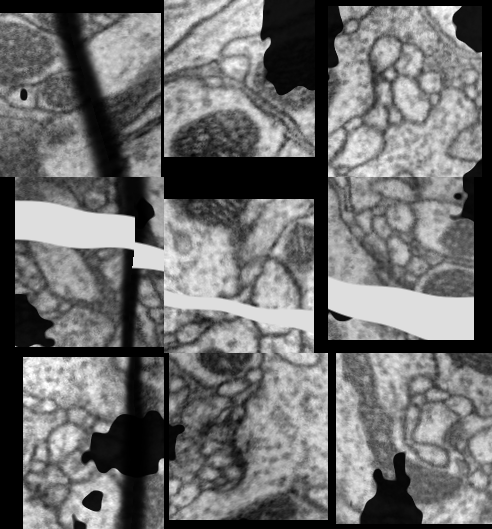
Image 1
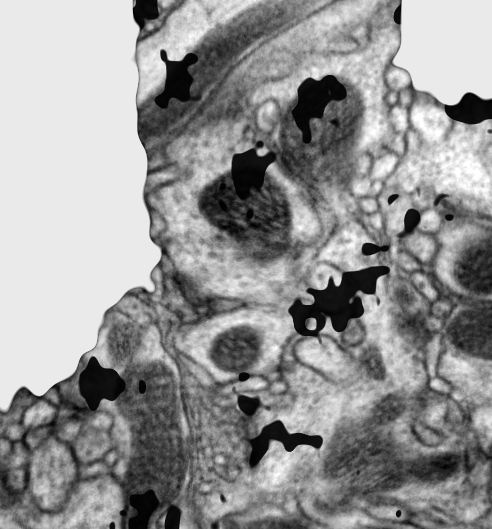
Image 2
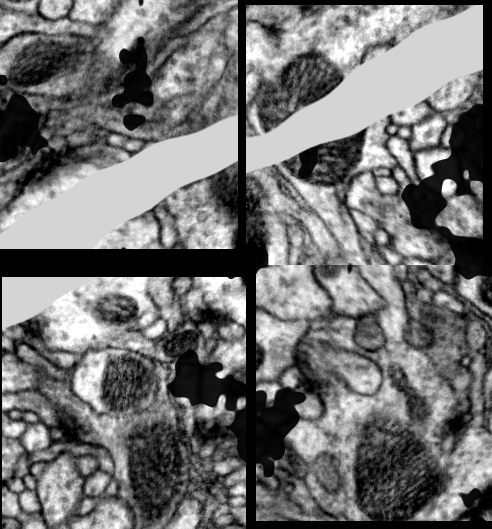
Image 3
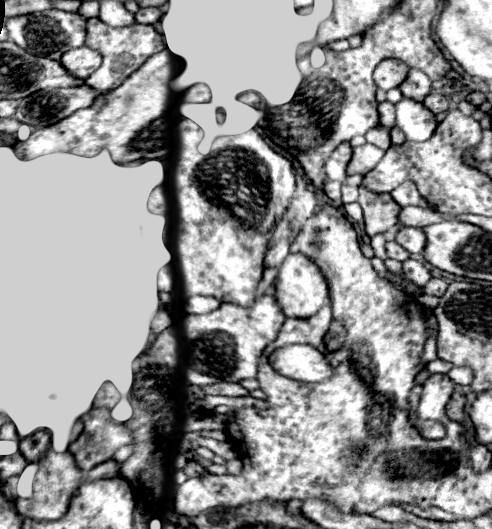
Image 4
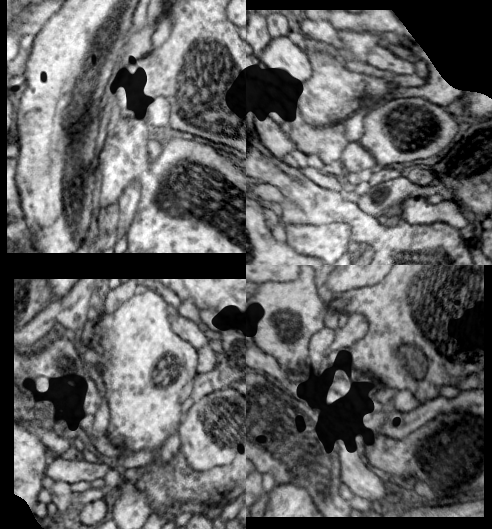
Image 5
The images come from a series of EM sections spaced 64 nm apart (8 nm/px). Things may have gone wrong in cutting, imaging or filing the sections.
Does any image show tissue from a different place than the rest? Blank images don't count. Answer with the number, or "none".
none

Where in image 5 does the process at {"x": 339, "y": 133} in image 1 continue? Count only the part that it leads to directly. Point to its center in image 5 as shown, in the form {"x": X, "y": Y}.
{"x": 278, "y": 141}

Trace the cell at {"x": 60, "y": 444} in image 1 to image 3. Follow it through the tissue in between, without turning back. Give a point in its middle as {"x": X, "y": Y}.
{"x": 37, "y": 437}

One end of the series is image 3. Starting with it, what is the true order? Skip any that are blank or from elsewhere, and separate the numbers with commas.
3, 5, 2, 4, 1

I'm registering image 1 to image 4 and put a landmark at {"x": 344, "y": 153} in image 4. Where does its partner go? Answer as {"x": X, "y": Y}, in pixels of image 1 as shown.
{"x": 341, "y": 139}

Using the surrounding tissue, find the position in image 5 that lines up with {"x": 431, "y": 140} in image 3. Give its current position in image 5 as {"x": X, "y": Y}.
{"x": 264, "y": 40}

